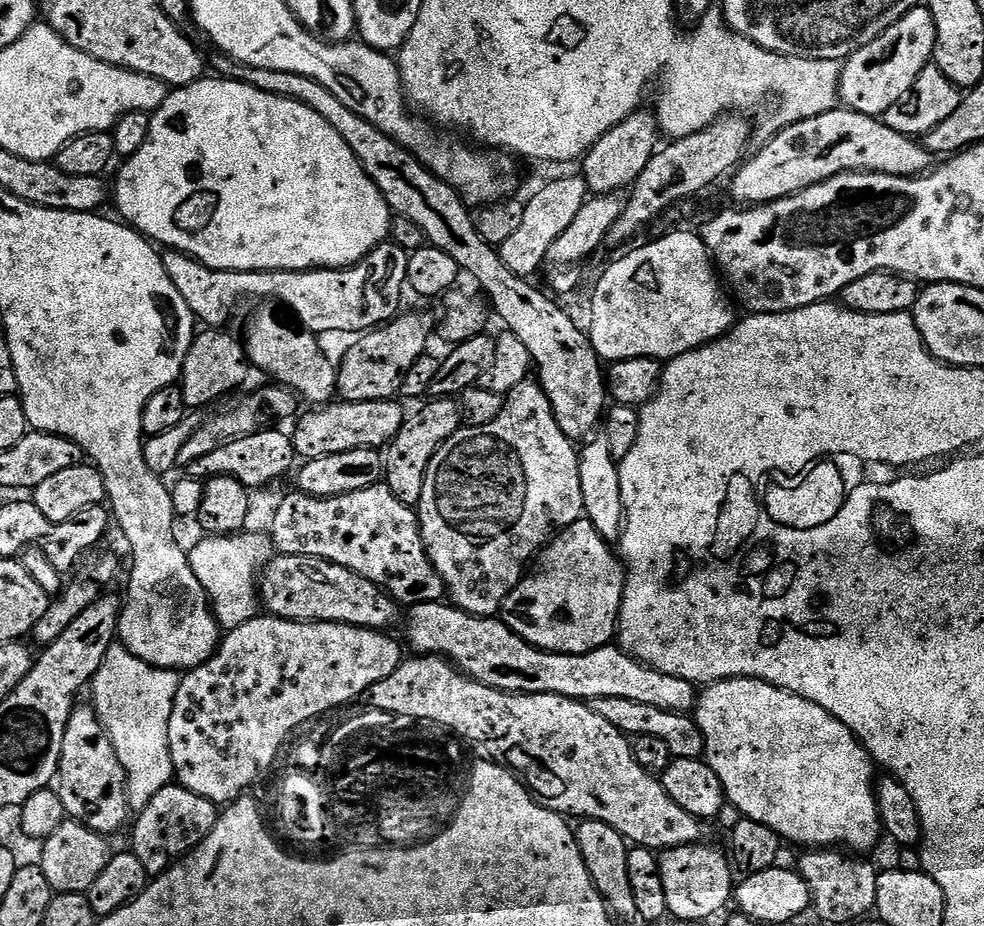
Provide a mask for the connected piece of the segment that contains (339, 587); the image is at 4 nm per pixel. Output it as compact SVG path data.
M273 555L262 576L262 604L269 613L283 620L303 620L317 624L349 624L355 628L388 630L402 616L397 604L374 582L329 560L313 556Z

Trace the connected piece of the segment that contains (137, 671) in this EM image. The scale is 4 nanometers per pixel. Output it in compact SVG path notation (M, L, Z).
M117 642L112 645L102 666L96 671L92 679L90 693L91 703L96 709L96 717L107 730L110 742L114 742L114 750L118 754L118 762L122 762L124 773L128 775L128 807L139 810L146 807L150 798L158 794L167 784L173 783L172 759L168 745L168 723L170 714L174 710L174 698L178 694L181 673L170 668L152 668L146 662L130 654L123 644Z

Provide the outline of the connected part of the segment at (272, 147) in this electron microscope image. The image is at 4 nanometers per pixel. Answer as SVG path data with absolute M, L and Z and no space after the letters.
M201 78L195 80L192 84L188 84L185 88L169 91L168 96L162 102L162 106L151 113L152 121L150 122L150 130L148 131L146 142L142 142L140 149L137 150L133 156L127 157L127 159L121 163L124 165L121 166L120 173L116 176L114 200L116 196L116 208L120 211L118 216L123 223L127 224L130 228L135 228L141 236L155 242L157 245L165 244L163 246L165 249L174 252L185 252L187 256L194 257L200 264L204 264L207 268L213 268L219 272L261 272L262 270L307 272L310 268L349 268L351 264L358 263L362 257L370 254L376 247L389 239L392 217L394 215L392 209L388 207L386 198L382 198L378 186L374 186L374 182L368 177L366 170L362 170L362 166L358 162L354 150L350 150L350 146L346 146L346 142L342 142L342 134L338 134L338 130L334 130L334 126L330 126L330 122L326 122L326 118L322 118L322 114L314 114L314 110L310 110L310 106L306 106L302 102L291 100L290 98L282 98L274 94L266 94L262 90L258 90L249 84L242 84L238 80L230 80L227 78L215 78L216 80L208 79L209 78Z

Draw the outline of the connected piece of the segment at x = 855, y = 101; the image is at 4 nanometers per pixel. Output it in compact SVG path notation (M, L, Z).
M926 6L911 8L901 20L894 22L882 34L878 34L874 42L862 46L853 56L843 61L840 70L839 103L851 112L877 118L883 117L884 112L890 110L894 102L901 100L912 89L914 82L918 82L918 74L922 74L922 70L933 63L935 50L936 27L930 10Z

